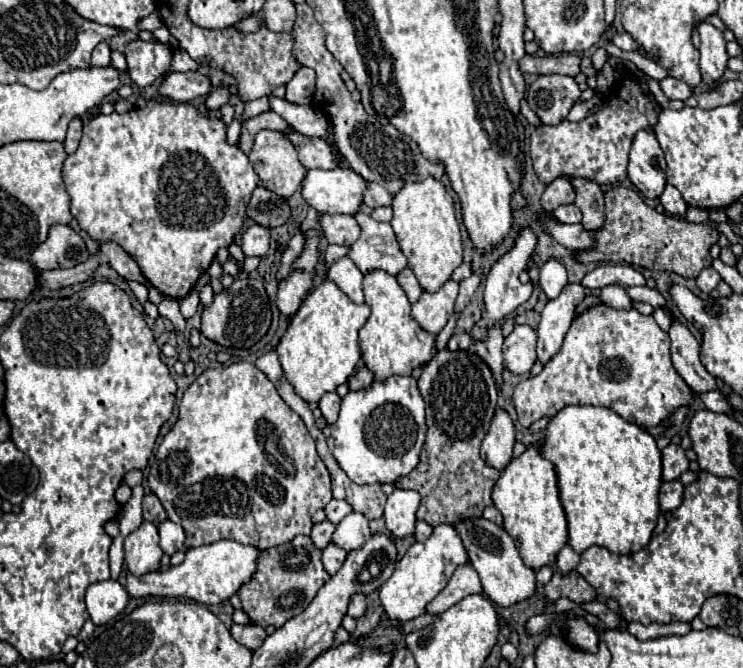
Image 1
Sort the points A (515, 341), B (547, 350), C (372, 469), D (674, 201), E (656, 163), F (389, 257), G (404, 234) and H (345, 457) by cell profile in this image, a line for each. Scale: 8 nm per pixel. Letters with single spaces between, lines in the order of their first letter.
A
B
C H
D
E
F
G

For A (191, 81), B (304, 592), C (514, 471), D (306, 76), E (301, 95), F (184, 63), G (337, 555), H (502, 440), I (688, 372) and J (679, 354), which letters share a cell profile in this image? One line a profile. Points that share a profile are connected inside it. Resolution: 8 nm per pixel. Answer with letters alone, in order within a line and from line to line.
A
B
C
D E
F
G
H
I J

